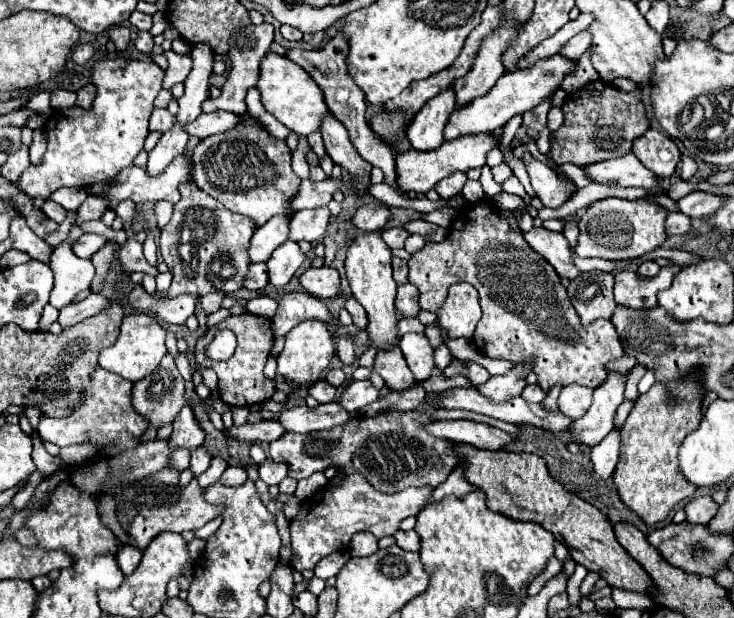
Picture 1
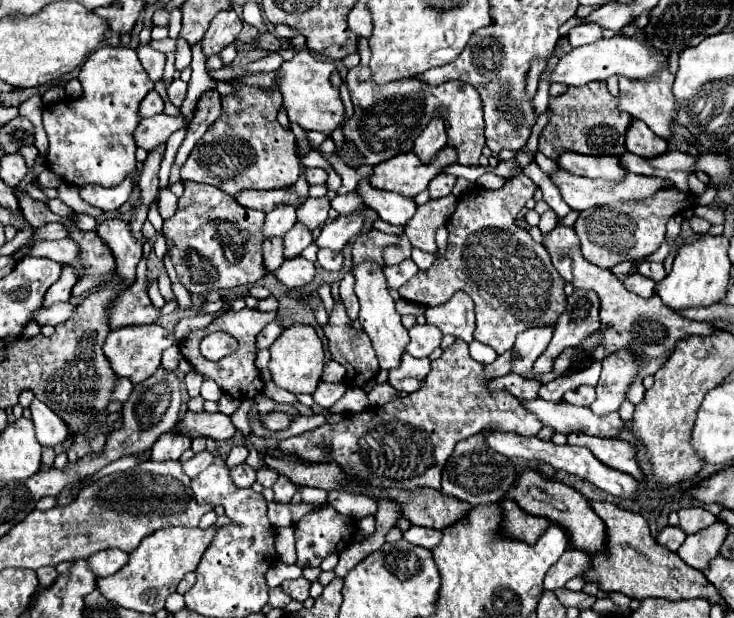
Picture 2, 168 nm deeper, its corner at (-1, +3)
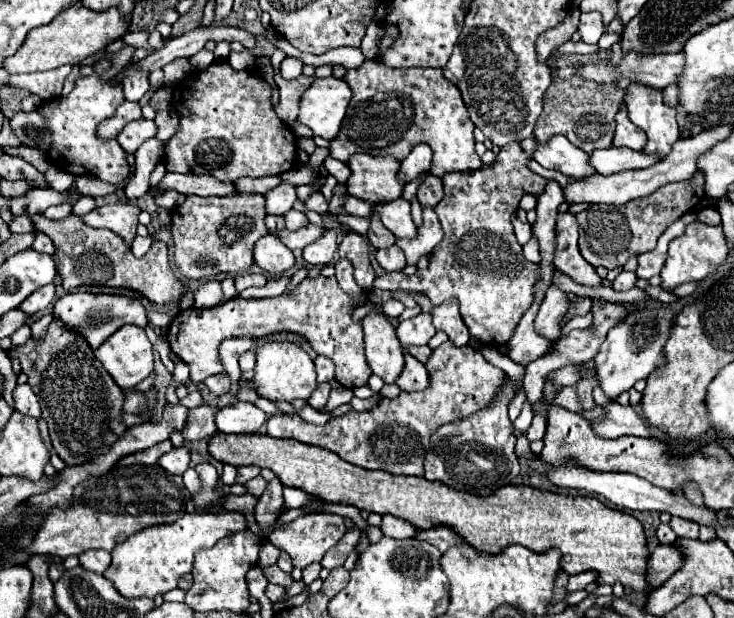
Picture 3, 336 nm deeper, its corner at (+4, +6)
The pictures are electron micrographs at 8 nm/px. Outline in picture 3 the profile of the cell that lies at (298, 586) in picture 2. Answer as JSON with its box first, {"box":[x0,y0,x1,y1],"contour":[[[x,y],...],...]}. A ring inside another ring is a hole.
{"box":[263,564,293,586],"contour":[[[277,564],[273,566],[263,566],[263,574],[271,584],[279,584],[279,586],[291,586],[293,580],[289,574],[285,574]]]}

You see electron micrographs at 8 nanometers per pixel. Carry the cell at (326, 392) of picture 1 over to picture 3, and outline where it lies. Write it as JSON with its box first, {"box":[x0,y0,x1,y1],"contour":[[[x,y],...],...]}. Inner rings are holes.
{"box":[307,382,331,410],"contour":[[[327,382],[319,384],[319,386],[315,388],[315,392],[311,394],[311,398],[307,400],[309,406],[313,406],[315,410],[323,410],[325,404],[327,404],[327,400],[329,400],[329,392],[331,392],[331,386],[329,386]]]}

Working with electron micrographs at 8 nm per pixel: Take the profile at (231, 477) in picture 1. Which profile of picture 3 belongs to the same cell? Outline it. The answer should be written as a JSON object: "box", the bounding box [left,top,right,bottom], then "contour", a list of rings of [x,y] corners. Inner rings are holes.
{"box":[237,466,261,484],"contour":[[[239,466],[237,468],[237,484],[245,484],[247,480],[259,476],[261,468],[259,466]]]}

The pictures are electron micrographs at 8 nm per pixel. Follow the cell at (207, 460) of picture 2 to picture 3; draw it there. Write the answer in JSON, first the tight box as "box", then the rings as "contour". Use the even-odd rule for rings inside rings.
{"box":[157,448,189,474],"contour":[[[173,448],[171,452],[163,454],[157,464],[171,474],[183,474],[189,468],[189,450],[187,448]]]}

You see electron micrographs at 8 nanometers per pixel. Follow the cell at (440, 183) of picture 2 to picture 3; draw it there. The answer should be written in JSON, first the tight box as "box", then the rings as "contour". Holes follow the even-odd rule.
{"box":[417,174,443,208],"contour":[[[427,174],[425,180],[421,182],[419,190],[417,190],[417,200],[421,202],[423,208],[425,208],[425,206],[433,208],[433,206],[439,204],[441,198],[443,198],[443,184],[441,184],[441,178]]]}

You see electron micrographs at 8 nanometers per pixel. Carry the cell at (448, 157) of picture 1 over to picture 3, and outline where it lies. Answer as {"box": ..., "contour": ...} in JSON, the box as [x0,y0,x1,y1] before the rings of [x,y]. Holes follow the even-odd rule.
{"box":[345,154,403,204],"contour":[[[355,154],[347,162],[351,176],[345,188],[351,196],[369,204],[383,204],[397,200],[403,192],[403,182],[397,178],[399,162],[391,156]]]}

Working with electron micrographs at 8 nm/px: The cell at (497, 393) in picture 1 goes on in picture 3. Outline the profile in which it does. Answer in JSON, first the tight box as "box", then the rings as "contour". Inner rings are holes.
{"box":[535,284,569,342],"contour":[[[551,284],[551,288],[547,288],[547,294],[543,298],[541,310],[535,318],[535,330],[541,336],[549,338],[551,342],[559,340],[561,336],[559,320],[567,314],[567,310],[569,310],[569,298],[555,284]]]}

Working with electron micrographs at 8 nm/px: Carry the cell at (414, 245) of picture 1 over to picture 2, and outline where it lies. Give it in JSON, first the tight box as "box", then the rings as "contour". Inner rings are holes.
{"box":[404,195,456,253],"contour":[[[446,195],[442,199],[432,199],[426,205],[420,205],[416,215],[408,221],[404,233],[410,239],[412,247],[418,247],[422,251],[428,253],[436,253],[436,243],[434,243],[434,233],[440,225],[444,225],[454,207],[456,207],[456,197],[454,195]]]}

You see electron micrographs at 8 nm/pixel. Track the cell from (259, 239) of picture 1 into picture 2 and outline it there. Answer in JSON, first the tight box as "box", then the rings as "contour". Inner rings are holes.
{"box":[262,205,296,239],"contour":[[[280,205],[274,211],[270,211],[266,215],[262,233],[264,239],[272,239],[272,237],[284,237],[288,229],[292,229],[296,223],[296,209],[288,207],[288,205]]]}

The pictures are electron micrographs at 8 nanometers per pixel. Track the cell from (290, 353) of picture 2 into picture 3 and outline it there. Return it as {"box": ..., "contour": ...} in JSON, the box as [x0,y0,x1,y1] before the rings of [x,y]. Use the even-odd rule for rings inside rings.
{"box":[253,342,317,402],"contour":[[[267,342],[257,350],[257,364],[253,368],[253,384],[255,392],[261,398],[267,398],[271,402],[293,402],[297,398],[307,400],[317,386],[315,382],[315,366],[309,354],[293,344],[293,342]]]}

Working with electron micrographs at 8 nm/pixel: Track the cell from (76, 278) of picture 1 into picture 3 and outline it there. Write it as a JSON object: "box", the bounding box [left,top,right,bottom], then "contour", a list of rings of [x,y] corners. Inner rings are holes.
{"box":[19,284,55,314],"contour":[[[47,284],[43,288],[39,288],[37,292],[33,292],[27,300],[23,300],[23,304],[19,304],[19,310],[31,314],[41,312],[43,308],[47,308],[51,302],[55,300],[55,284]]]}

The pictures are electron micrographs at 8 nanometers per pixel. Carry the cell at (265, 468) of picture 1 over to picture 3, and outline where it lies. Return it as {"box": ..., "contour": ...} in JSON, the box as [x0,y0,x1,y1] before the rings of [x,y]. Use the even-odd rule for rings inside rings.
{"box":[245,476,267,498],"contour":[[[255,476],[255,478],[247,480],[247,484],[245,484],[247,492],[249,492],[251,496],[255,496],[255,498],[259,498],[259,496],[263,494],[265,486],[267,486],[267,482],[265,482],[265,478],[263,478],[263,476]]]}

